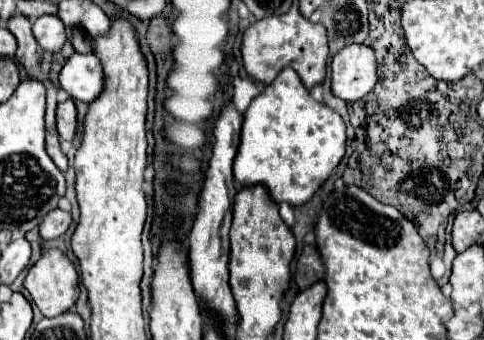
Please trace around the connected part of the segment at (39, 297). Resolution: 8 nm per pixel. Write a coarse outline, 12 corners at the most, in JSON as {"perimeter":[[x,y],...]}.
{"perimeter":[[61,250],[31,266],[25,288],[43,316],[71,312],[79,274]]}

